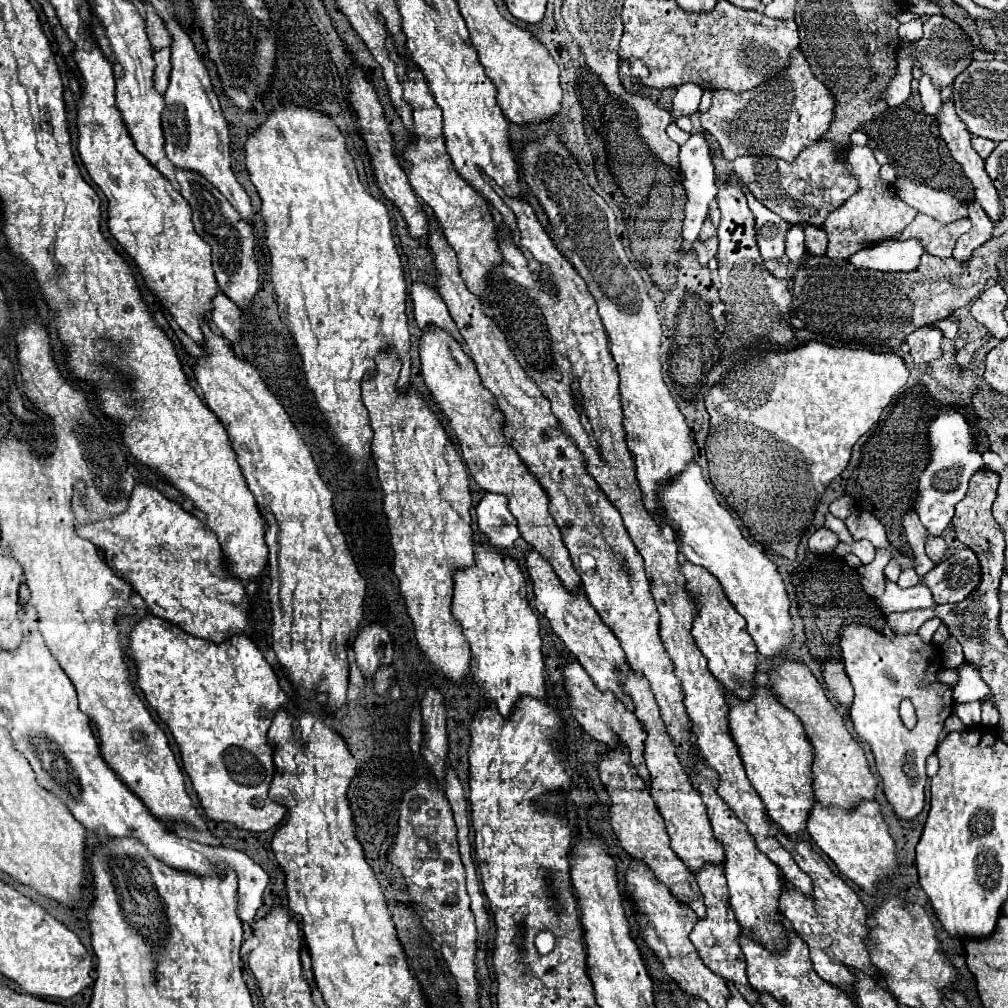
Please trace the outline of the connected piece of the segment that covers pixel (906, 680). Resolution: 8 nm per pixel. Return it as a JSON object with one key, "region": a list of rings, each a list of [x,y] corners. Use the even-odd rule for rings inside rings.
{"region":[[[848,624],[842,628],[840,650],[842,650],[846,674],[854,688],[854,700],[850,706],[850,718],[854,722],[854,728],[856,728],[860,740],[870,744],[872,752],[874,752],[876,768],[884,782],[884,794],[886,794],[888,802],[892,804],[894,812],[902,820],[912,820],[924,808],[924,784],[928,780],[928,776],[924,772],[924,762],[936,750],[936,740],[938,740],[940,730],[944,728],[944,720],[954,712],[952,686],[942,684],[938,680],[938,672],[942,670],[942,652],[936,644],[924,642],[916,632],[894,634],[892,638],[888,638],[886,634],[876,632],[874,628],[862,626],[862,624]],[[904,698],[912,700],[916,716],[918,716],[918,726],[914,730],[904,728],[900,716],[898,716],[898,706]]]}

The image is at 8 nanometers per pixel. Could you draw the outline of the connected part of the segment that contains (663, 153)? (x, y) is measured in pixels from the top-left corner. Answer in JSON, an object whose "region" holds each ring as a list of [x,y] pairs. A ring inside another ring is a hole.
{"region":[[[626,100],[636,112],[638,112],[638,120],[640,120],[640,134],[642,138],[648,142],[650,150],[668,166],[678,168],[678,144],[674,144],[668,134],[666,134],[666,126],[670,124],[670,112],[658,108],[656,104],[652,104],[650,100]]]}

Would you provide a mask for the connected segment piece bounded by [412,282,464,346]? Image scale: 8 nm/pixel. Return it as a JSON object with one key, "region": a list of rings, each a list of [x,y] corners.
{"region":[[[414,282],[412,300],[414,300],[414,318],[422,332],[428,328],[438,328],[438,330],[448,332],[460,346],[464,346],[464,338],[456,322],[448,314],[444,300],[432,288],[426,288],[424,284]]]}

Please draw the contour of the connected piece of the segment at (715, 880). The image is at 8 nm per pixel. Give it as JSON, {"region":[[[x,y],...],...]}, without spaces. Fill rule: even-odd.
{"region":[[[704,866],[700,872],[696,872],[696,882],[702,890],[704,904],[706,904],[706,918],[698,920],[696,928],[690,934],[692,944],[696,946],[702,962],[720,978],[726,982],[732,982],[738,988],[748,988],[748,976],[746,976],[746,960],[738,944],[738,936],[742,932],[736,914],[732,912],[730,906],[730,896],[728,896],[728,884],[722,866]]]}

